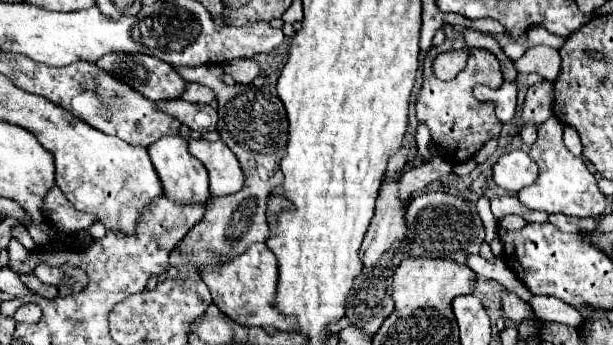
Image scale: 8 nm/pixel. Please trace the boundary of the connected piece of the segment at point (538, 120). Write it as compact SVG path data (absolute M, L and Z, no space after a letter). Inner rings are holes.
M541 81L541 83L533 83L527 89L527 97L525 97L525 105L521 111L521 119L517 121L517 133L521 133L523 125L533 123L535 127L543 125L549 117L553 117L553 81Z

